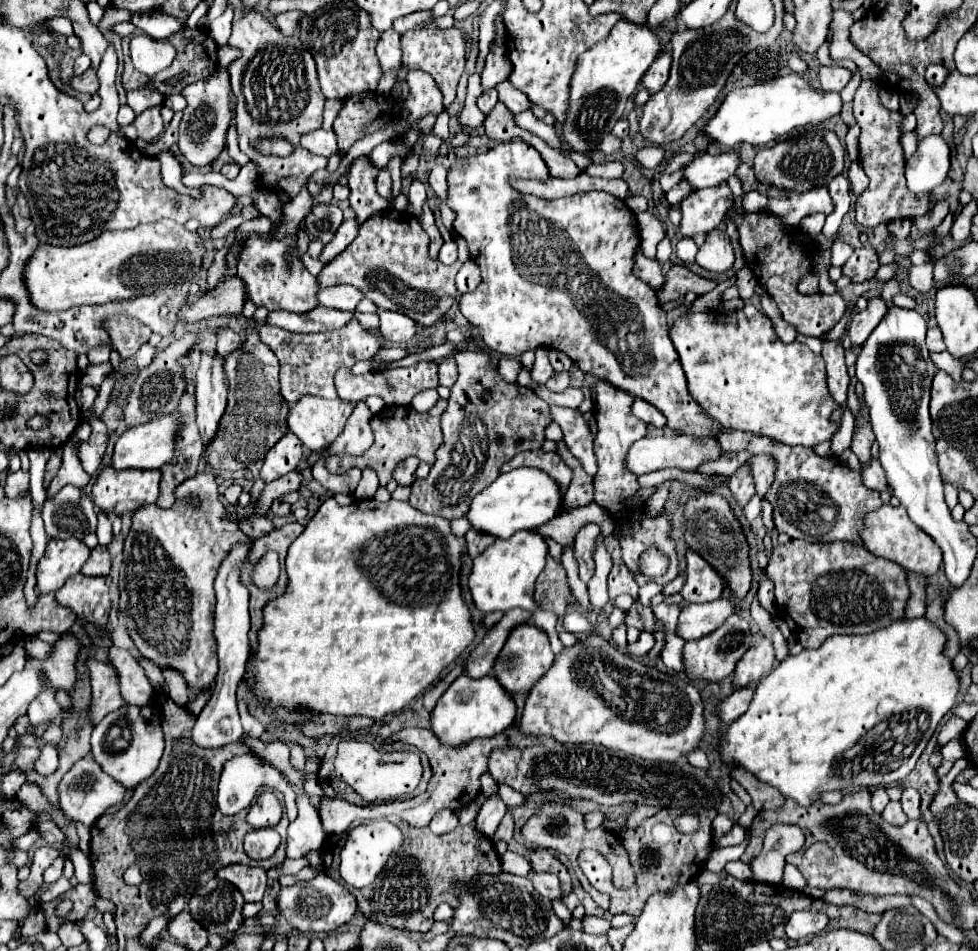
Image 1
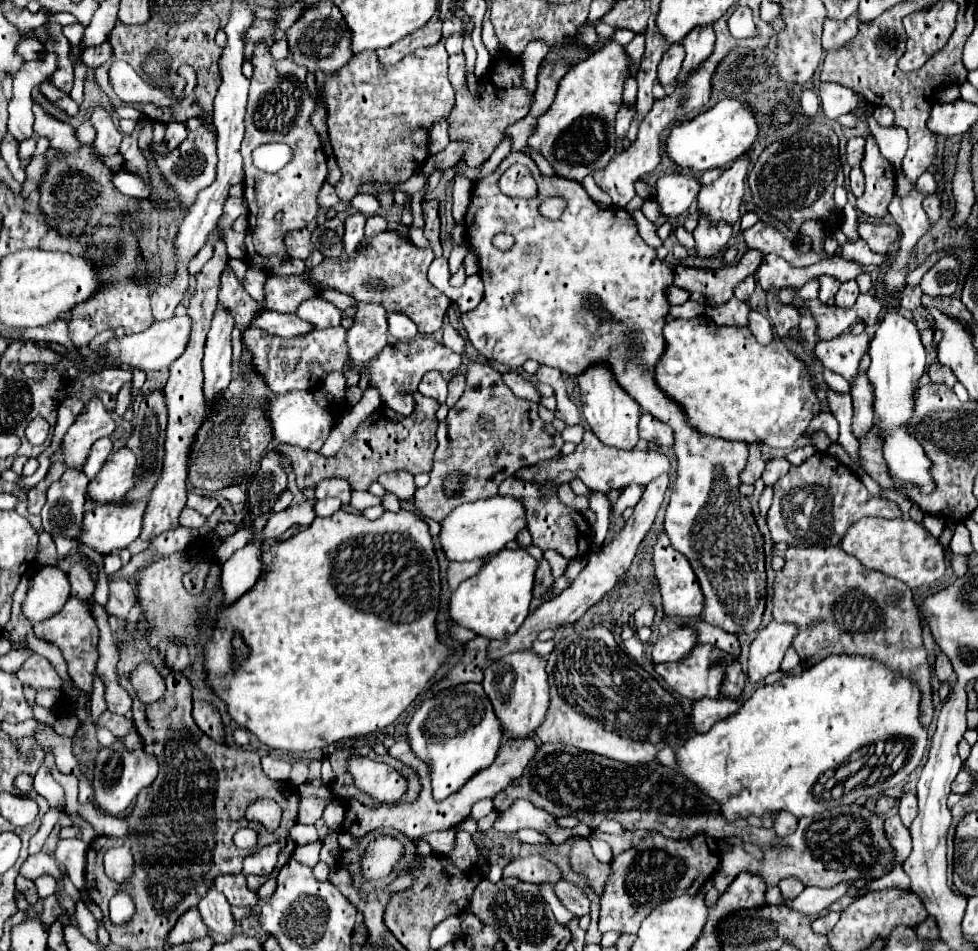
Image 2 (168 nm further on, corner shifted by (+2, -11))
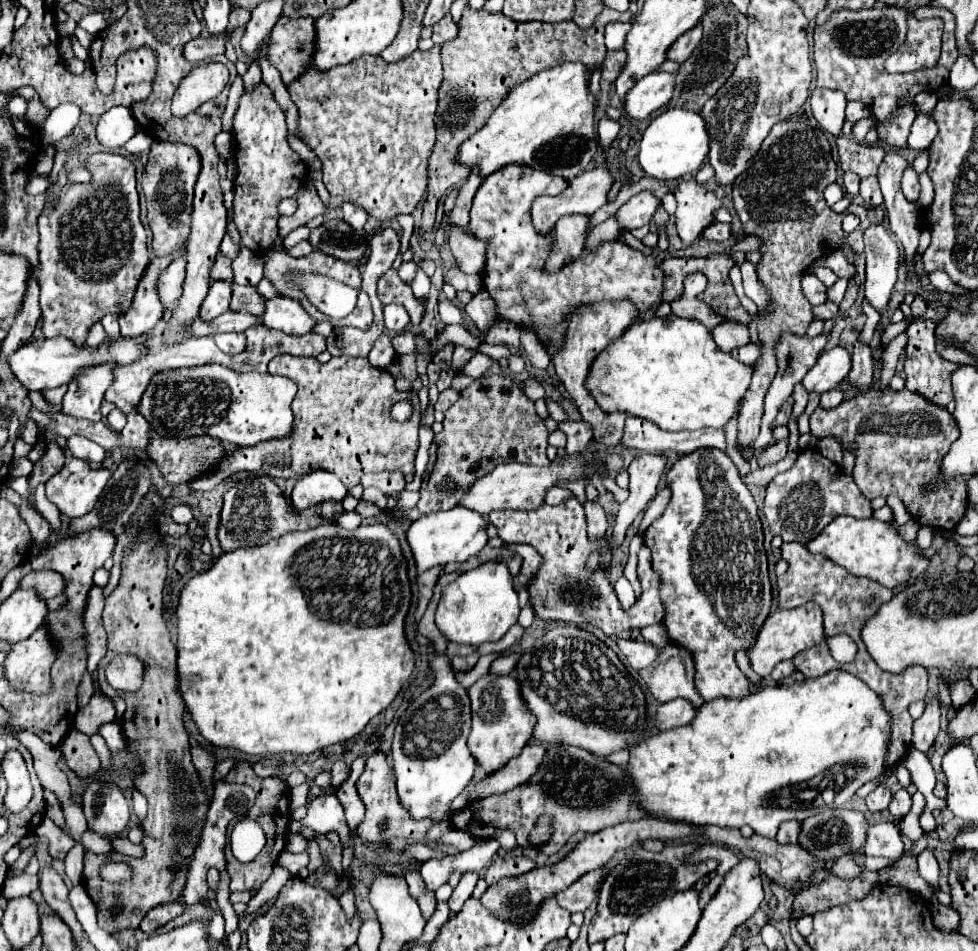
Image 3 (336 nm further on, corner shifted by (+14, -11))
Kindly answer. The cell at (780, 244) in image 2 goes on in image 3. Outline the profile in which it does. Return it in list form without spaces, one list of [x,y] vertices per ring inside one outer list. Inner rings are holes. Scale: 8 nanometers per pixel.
[[[710,224],[702,236],[714,242],[728,242],[732,236],[732,224]]]

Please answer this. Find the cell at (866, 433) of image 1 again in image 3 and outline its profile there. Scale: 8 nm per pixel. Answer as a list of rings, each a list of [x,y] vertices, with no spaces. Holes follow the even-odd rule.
[[[854,344],[854,352],[852,352],[852,370],[850,370],[850,378],[852,382],[856,382],[856,386],[860,386],[860,390],[868,390],[874,378],[874,360],[872,360],[872,350],[870,346],[862,346],[862,344]]]

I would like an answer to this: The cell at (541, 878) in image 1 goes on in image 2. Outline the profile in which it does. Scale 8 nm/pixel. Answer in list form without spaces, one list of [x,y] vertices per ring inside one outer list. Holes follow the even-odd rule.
[[[560,880],[554,884],[554,890],[558,894],[558,898],[562,900],[562,904],[572,912],[576,914],[578,918],[584,916],[584,914],[590,914],[590,900],[588,900],[588,894],[578,886],[578,884],[572,884],[568,880]]]

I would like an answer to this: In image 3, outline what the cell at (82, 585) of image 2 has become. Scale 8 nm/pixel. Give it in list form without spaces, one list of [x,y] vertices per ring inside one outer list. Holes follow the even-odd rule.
[[[38,570],[26,574],[20,582],[20,588],[36,588],[36,592],[48,600],[64,592],[64,578],[60,578],[60,574],[54,570]]]

